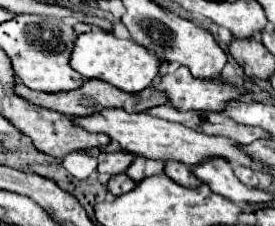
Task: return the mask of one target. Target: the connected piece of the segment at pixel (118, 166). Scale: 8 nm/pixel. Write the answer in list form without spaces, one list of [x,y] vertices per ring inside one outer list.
[[[101,151],[99,153],[99,173],[109,173],[109,175],[117,175],[117,173],[123,173],[127,171],[127,167],[133,163],[133,155],[127,153],[127,151]]]

